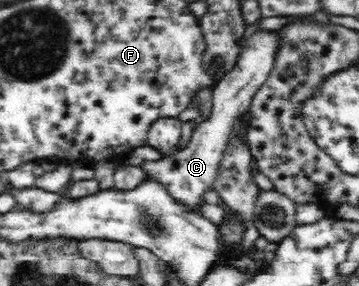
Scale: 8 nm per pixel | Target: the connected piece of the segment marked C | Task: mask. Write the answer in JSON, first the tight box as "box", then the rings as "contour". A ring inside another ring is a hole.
{"box":[140,31,278,213],"contour":[[[256,31],[242,46],[232,70],[224,72],[220,80],[212,86],[210,115],[193,130],[188,146],[170,158],[162,158],[156,162],[144,162],[140,165],[146,171],[148,178],[160,182],[163,188],[166,188],[167,194],[170,194],[175,203],[180,203],[186,209],[200,213],[200,206],[204,203],[204,194],[214,188],[217,170],[236,124],[240,122],[242,116],[247,114],[256,90],[266,82],[266,77],[272,72],[276,48],[278,48],[278,43],[276,43],[276,35],[273,31]]]}

